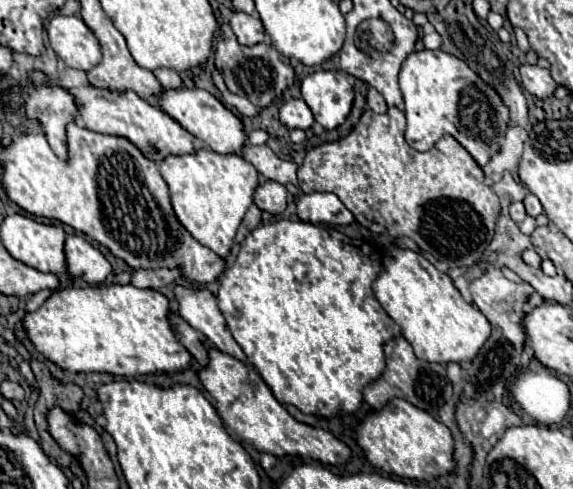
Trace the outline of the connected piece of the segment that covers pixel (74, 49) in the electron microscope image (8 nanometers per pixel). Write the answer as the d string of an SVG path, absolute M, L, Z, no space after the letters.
M54 16L46 28L52 50L76 70L90 70L102 60L100 44L78 16Z

